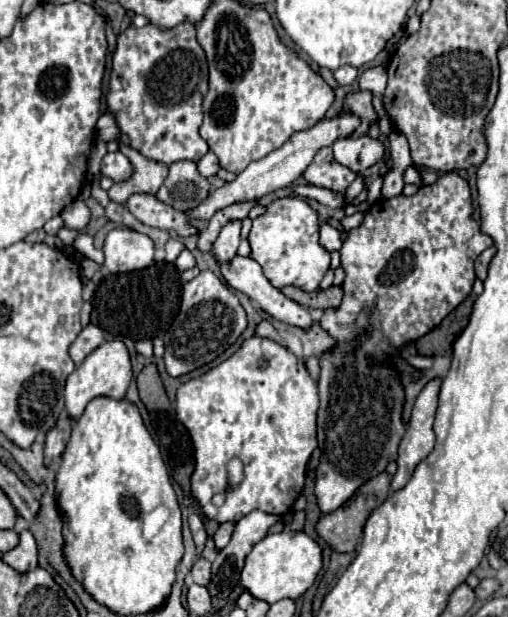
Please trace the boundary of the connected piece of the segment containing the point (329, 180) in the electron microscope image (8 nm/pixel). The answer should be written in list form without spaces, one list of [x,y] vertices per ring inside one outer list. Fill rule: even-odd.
[[[323,147],[317,151],[311,165],[305,169],[303,177],[315,187],[325,187],[343,195],[357,175],[333,159],[331,147]]]

